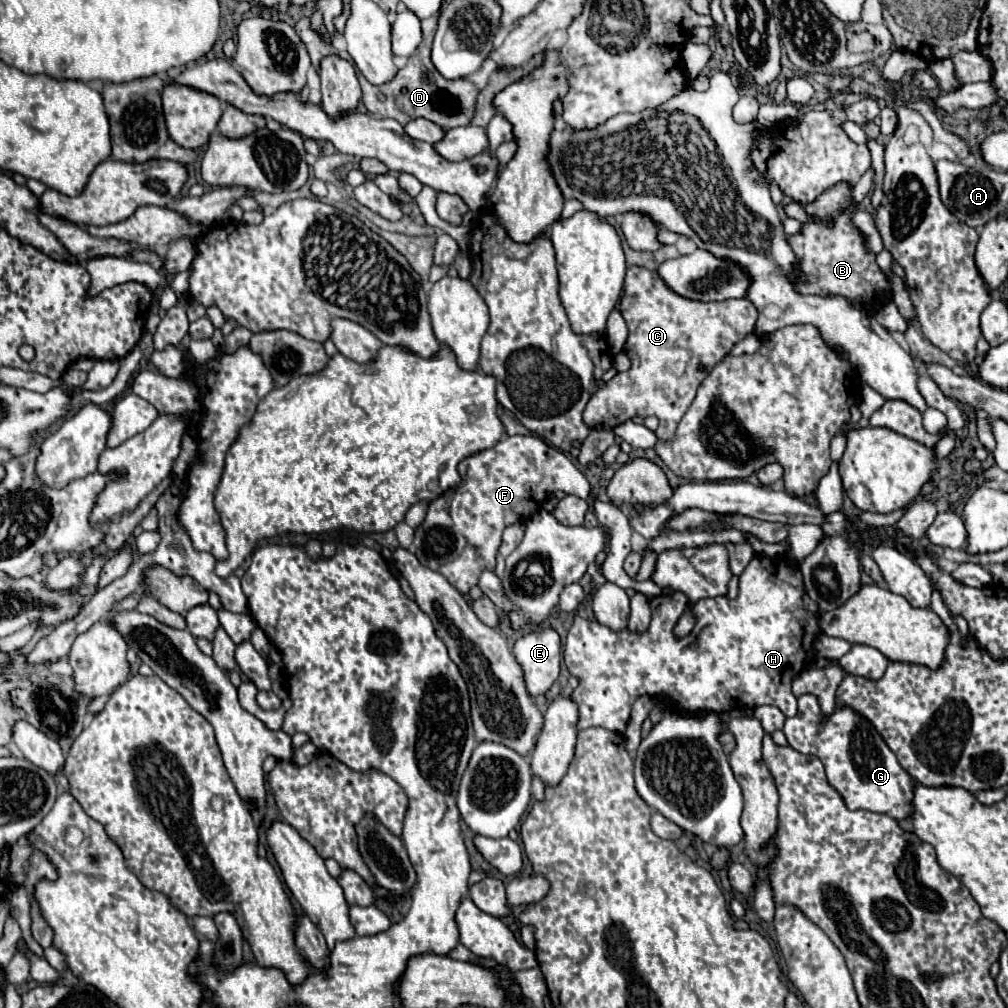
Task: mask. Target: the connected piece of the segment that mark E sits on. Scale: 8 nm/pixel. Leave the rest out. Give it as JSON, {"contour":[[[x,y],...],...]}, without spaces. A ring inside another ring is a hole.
{"contour":[[[535,630],[517,638],[511,648],[517,664],[523,668],[523,680],[529,696],[545,694],[559,676],[561,638],[555,630]]]}

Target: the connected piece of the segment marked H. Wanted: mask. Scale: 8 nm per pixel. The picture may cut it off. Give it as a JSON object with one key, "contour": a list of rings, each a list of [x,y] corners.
{"contour":[[[755,554],[753,560],[747,564],[747,568],[743,570],[743,574],[739,576],[739,594],[737,598],[727,598],[727,596],[715,596],[711,598],[711,604],[699,604],[697,610],[695,610],[695,628],[683,636],[683,638],[677,638],[673,634],[673,628],[679,620],[679,616],[689,608],[689,598],[683,594],[683,592],[673,592],[673,594],[661,594],[657,598],[653,598],[653,618],[651,618],[651,624],[649,624],[649,630],[645,634],[631,634],[629,630],[621,630],[621,632],[615,632],[615,630],[609,630],[607,626],[601,626],[599,622],[589,622],[589,620],[583,620],[579,616],[575,616],[575,622],[567,634],[567,640],[565,640],[565,666],[569,668],[569,672],[573,676],[577,676],[581,680],[579,688],[573,690],[573,700],[579,704],[579,724],[577,728],[579,730],[585,730],[585,728],[591,728],[591,726],[601,726],[601,728],[607,728],[611,732],[625,732],[627,728],[627,722],[629,722],[629,714],[631,714],[631,706],[633,702],[637,700],[637,696],[643,696],[643,694],[649,694],[649,696],[665,696],[669,698],[669,702],[673,706],[677,706],[679,710],[685,710],[685,712],[691,712],[691,714],[697,714],[697,712],[729,712],[729,710],[737,710],[737,708],[755,708],[755,706],[763,706],[763,704],[771,704],[771,706],[777,706],[781,708],[781,712],[785,716],[793,716],[797,714],[797,698],[793,696],[791,692],[791,682],[795,678],[797,672],[801,672],[803,668],[807,668],[815,656],[813,652],[813,640],[817,638],[819,634],[819,608],[817,604],[807,596],[805,592],[805,586],[803,586],[803,576],[801,576],[801,570],[799,566],[795,566],[787,556],[763,556],[763,554]]]}

